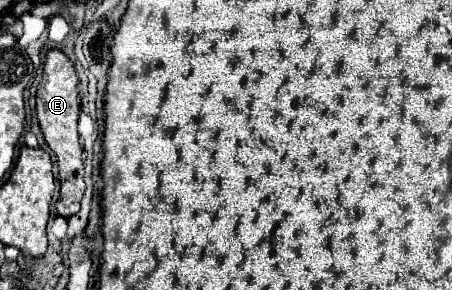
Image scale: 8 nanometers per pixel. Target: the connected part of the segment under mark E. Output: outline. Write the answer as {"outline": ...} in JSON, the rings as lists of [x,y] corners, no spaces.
{"outline":[[[51,49],[45,59],[43,79],[37,87],[37,117],[39,117],[41,131],[45,135],[45,141],[53,149],[59,165],[61,191],[57,201],[57,213],[61,217],[71,217],[79,211],[79,203],[85,191],[85,183],[83,183],[85,153],[79,147],[79,137],[77,137],[77,119],[79,119],[77,83],[79,83],[79,77],[75,73],[75,63],[63,51]]]}

